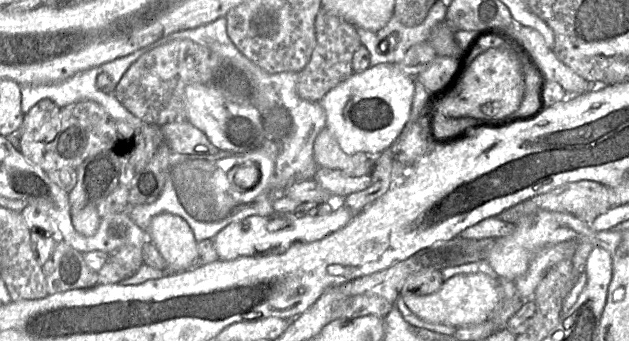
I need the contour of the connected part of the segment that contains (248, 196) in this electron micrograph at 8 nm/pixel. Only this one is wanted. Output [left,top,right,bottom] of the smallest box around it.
[99,17,326,242]

